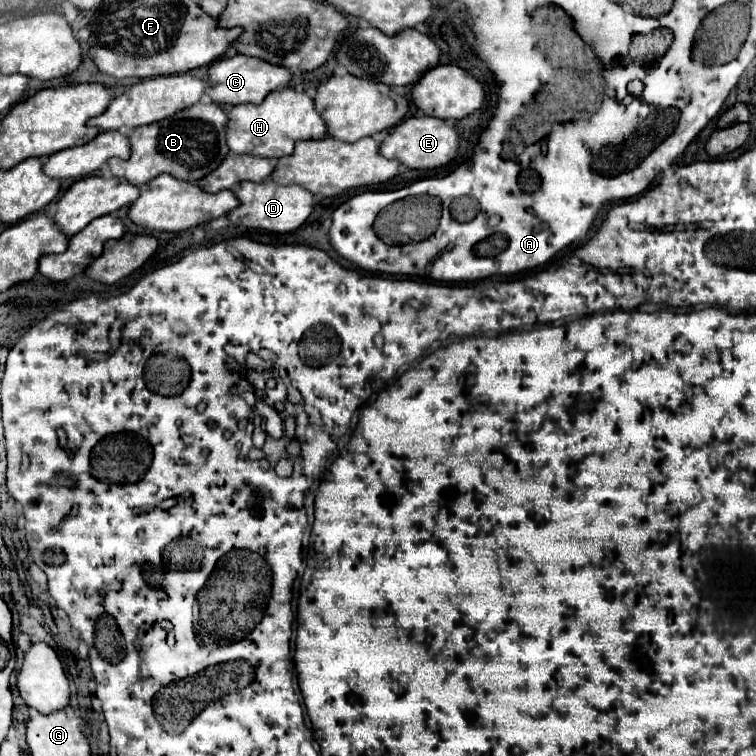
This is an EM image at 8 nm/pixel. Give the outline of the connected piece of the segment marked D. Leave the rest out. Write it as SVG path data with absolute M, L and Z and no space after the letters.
M244 181L244 183L238 183L238 187L234 187L234 195L240 199L240 207L232 209L226 215L232 225L288 233L288 231L298 229L312 213L312 195L306 189L302 189L300 185L284 187L274 181L264 181L264 183Z

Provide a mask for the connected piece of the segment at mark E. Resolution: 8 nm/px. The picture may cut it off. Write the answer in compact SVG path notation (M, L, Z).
M414 115L404 119L400 125L392 127L384 141L380 143L380 155L386 159L396 159L410 169L434 169L446 165L458 151L458 133L452 125L442 119Z

